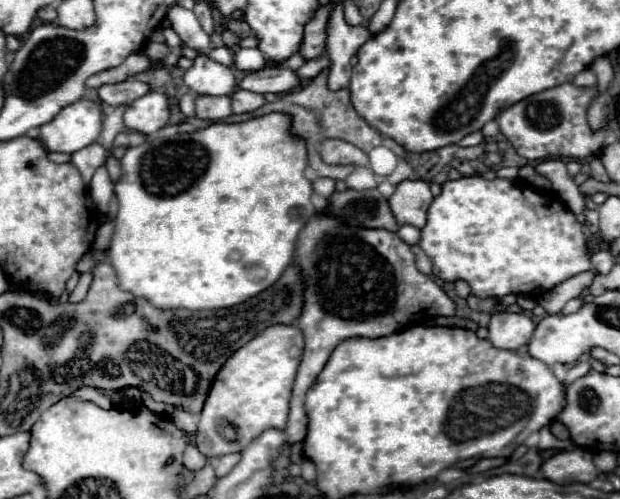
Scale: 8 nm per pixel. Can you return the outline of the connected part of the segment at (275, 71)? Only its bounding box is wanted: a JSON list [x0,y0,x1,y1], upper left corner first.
[239,68,299,94]

